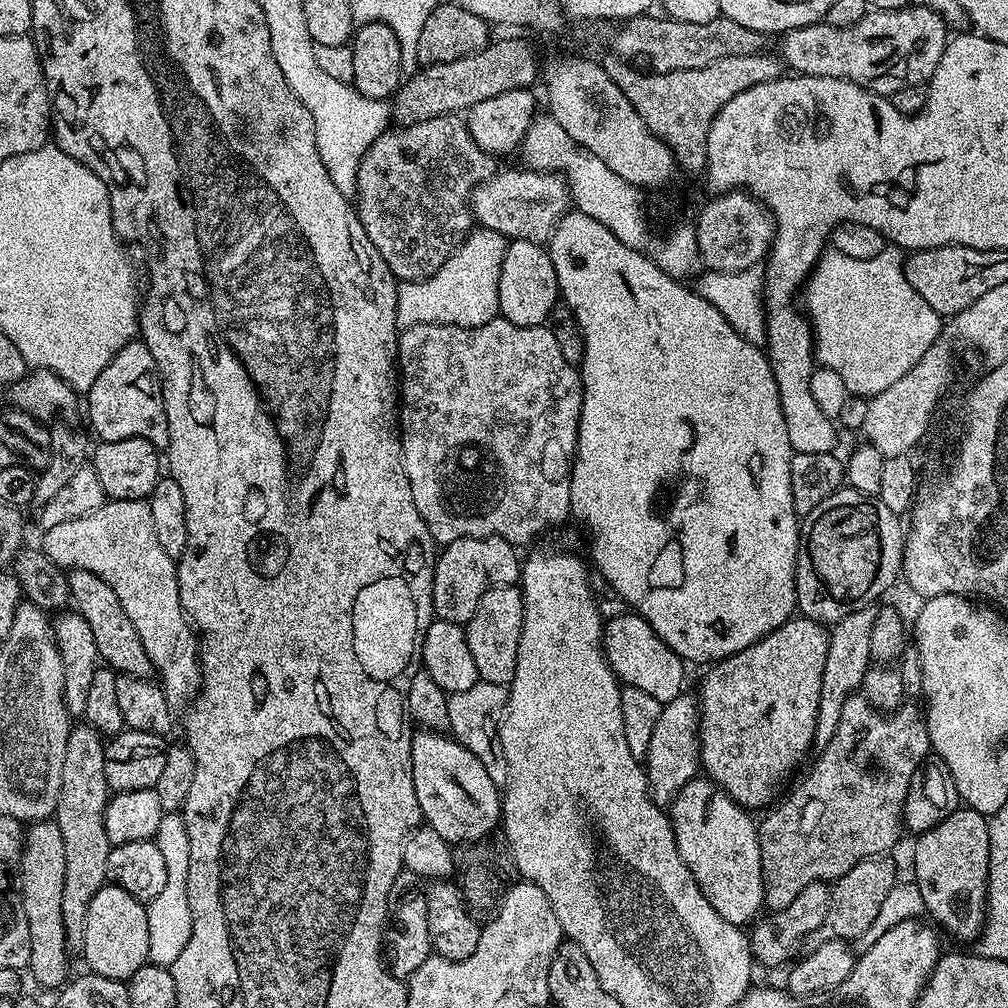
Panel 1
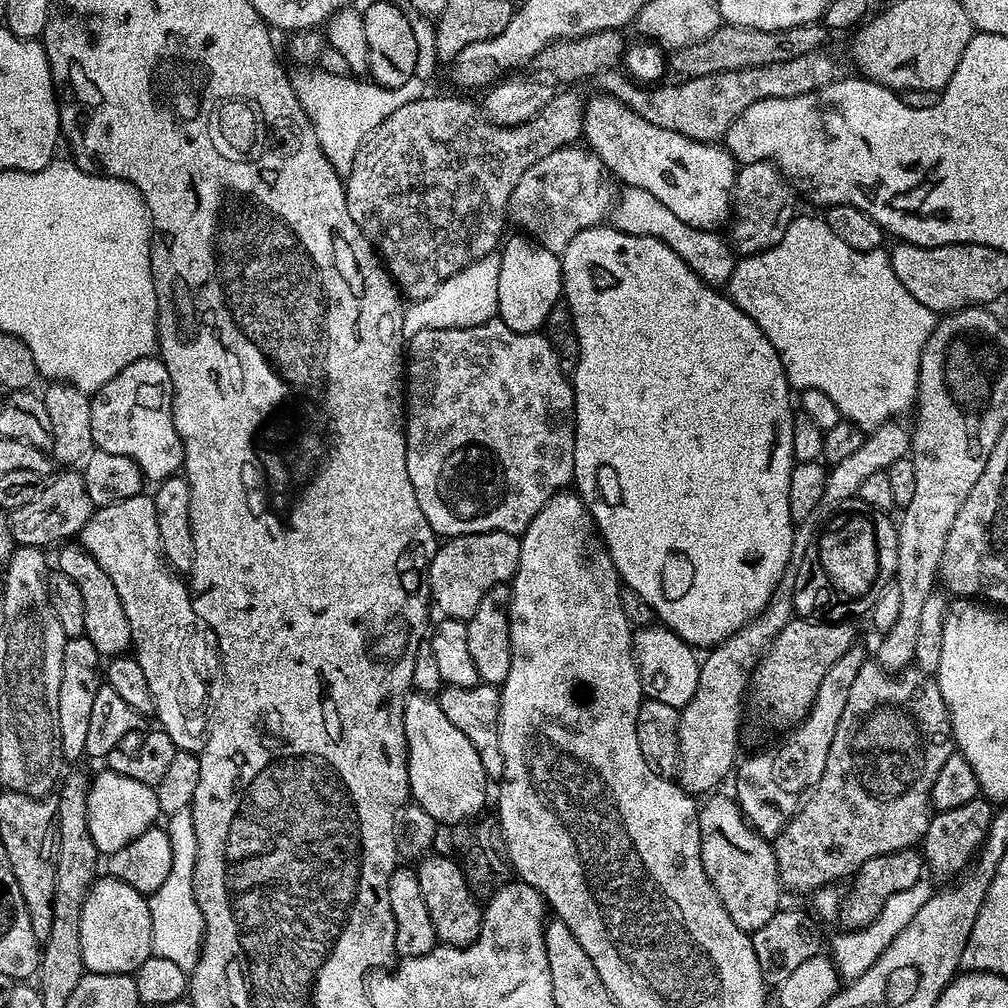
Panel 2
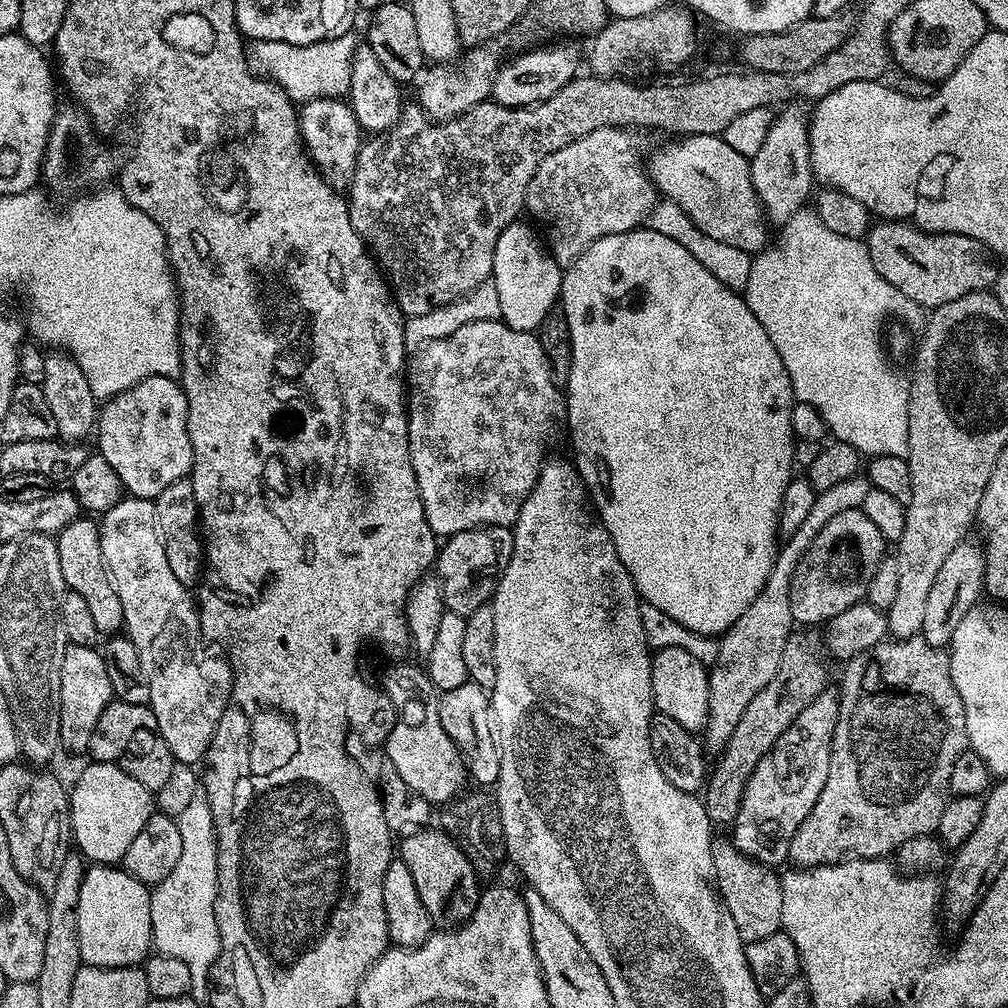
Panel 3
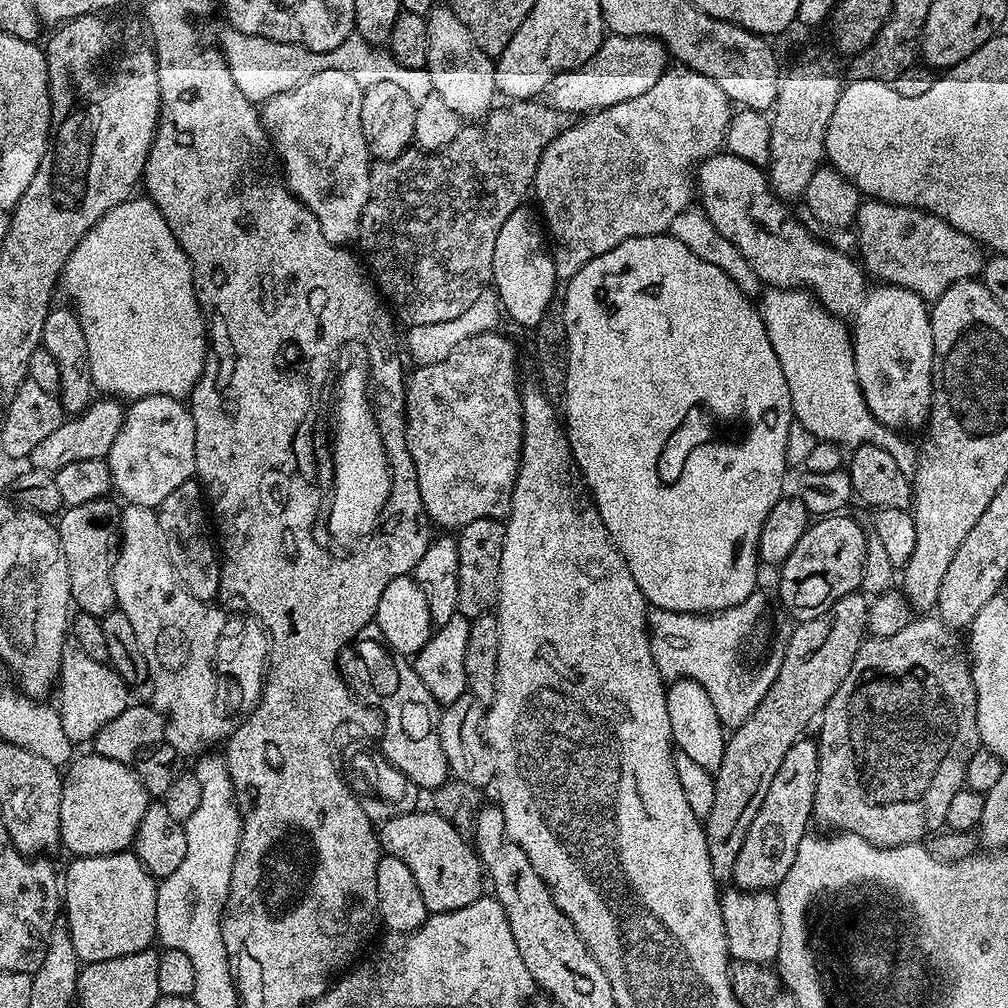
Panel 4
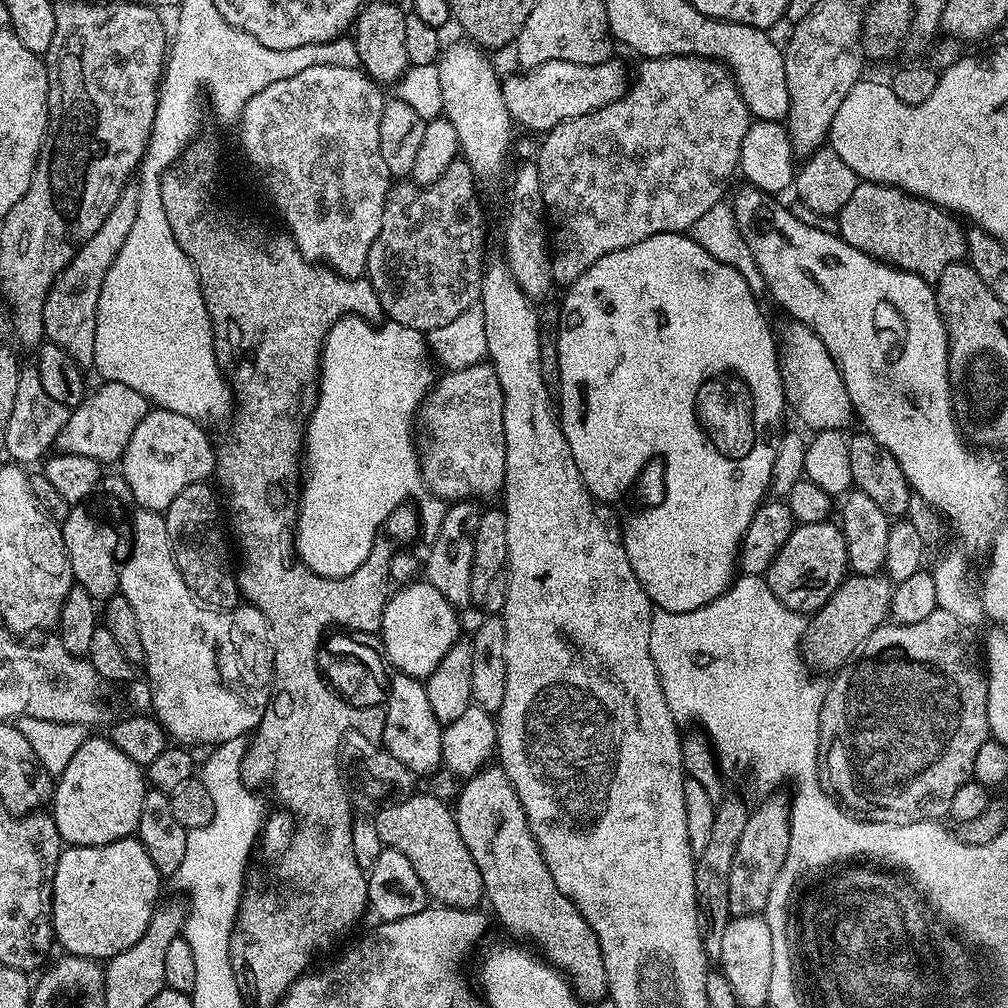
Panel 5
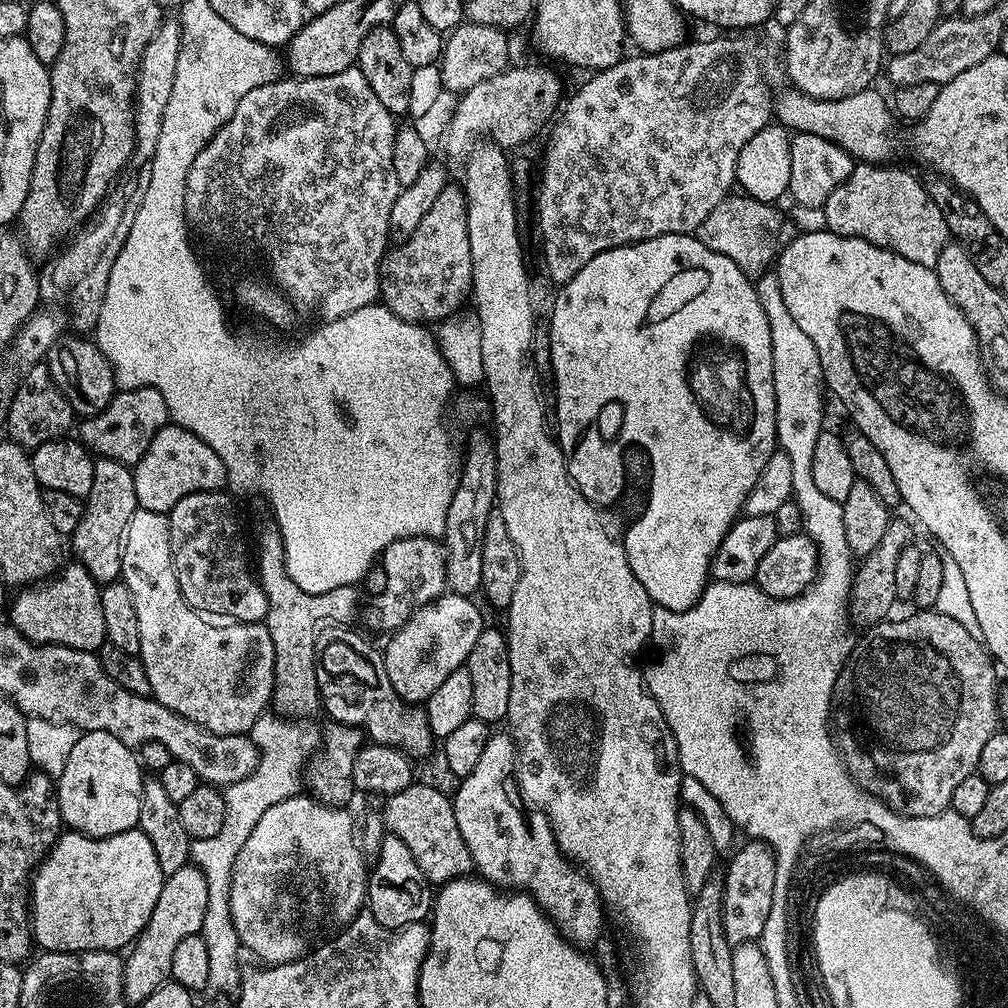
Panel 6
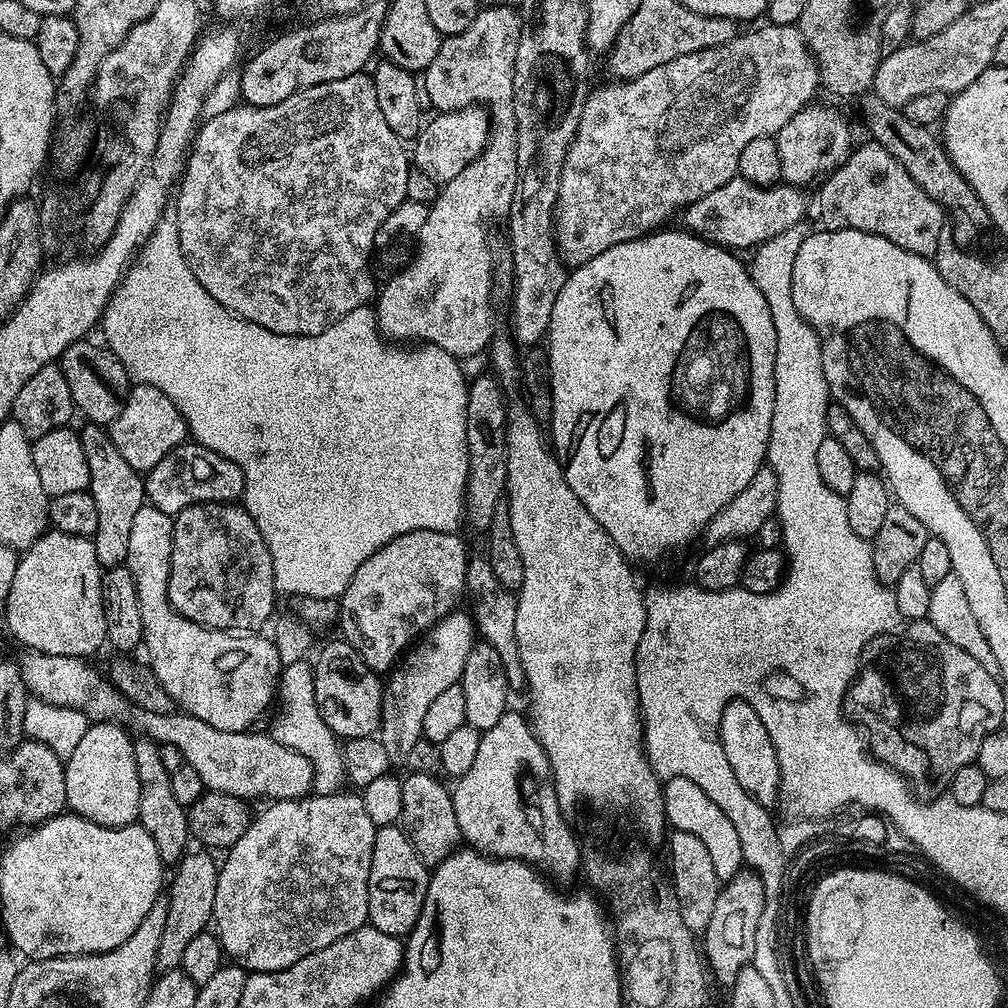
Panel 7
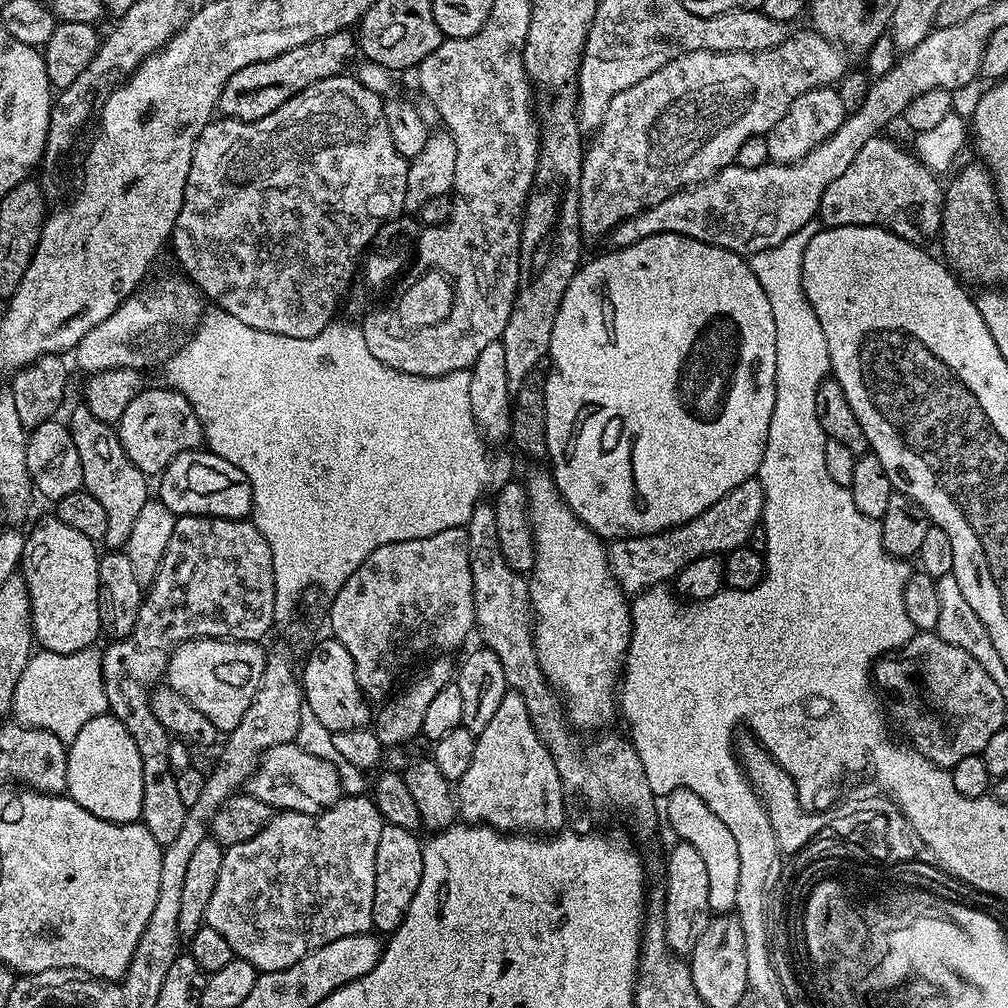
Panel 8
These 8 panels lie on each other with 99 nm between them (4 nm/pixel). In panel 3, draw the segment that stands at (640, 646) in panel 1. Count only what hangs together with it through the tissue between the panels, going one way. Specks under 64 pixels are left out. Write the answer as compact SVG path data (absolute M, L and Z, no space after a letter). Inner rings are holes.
M682 647L657 649L652 658L652 702L659 715L672 718L691 733L703 731L709 710L709 671L696 655Z

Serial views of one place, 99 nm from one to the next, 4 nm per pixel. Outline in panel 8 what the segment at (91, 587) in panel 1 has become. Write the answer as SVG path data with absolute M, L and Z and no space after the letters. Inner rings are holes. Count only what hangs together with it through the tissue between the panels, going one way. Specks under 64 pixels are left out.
M77 406L72 417L66 420L70 434L74 438L74 446L78 446L78 462L82 462L83 491L94 494L98 503L106 510L106 534L103 543L109 549L120 550L127 545L130 530L134 527L134 518L138 518L142 506L150 499L148 492L149 477L130 462L126 450L122 450L120 433L115 427L102 418L94 418L90 410Z

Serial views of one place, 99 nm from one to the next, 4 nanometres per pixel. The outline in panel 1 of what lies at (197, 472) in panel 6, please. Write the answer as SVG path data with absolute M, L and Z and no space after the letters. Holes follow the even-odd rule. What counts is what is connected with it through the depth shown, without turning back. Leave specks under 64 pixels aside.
M143 340L130 341L98 374L92 389L86 393L88 400L88 420L101 441L118 442L126 438L149 440L157 450L168 447L168 423L164 399L160 389L160 375L154 362L154 354Z

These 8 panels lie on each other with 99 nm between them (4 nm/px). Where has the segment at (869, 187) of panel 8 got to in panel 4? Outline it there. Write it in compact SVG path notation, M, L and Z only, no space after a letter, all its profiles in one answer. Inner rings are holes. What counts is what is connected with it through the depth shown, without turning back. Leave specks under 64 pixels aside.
M865 199L856 215L854 232L860 235L859 259L869 277L877 276L877 281L910 290L925 302L935 302L947 288L954 286L954 282L979 277L984 270L986 252L977 240L962 234L962 230L954 230L954 226L945 220L930 212L923 212L921 208Z

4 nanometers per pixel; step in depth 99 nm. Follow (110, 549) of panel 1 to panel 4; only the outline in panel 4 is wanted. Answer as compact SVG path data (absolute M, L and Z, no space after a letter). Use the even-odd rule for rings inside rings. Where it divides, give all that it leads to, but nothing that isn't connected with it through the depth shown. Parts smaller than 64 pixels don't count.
M128 504L121 511L120 527L118 529L118 551L115 553L112 561L112 581L114 582L114 594L116 595L116 608L122 614L126 614L126 618L130 618L130 622L134 626L134 635L138 637L138 646L142 646L142 654L146 654L148 679L150 681L150 689L152 688L152 699L150 700L157 711L164 716L165 741L181 757L193 756L193 758L196 758L209 750L215 749L212 748L215 744L223 745L228 737L231 736L233 730L255 710L256 703L260 701L260 695L264 692L270 637L264 631L264 627L260 625L260 621L256 617L247 614L236 614L236 617L229 622L228 628L225 628L226 616L224 613L219 612L216 608L212 608L216 606L213 606L211 603L194 598L194 594L190 594L190 590L186 590L186 586L182 586L178 574L174 574L174 566L170 566L170 554L166 550L166 538L162 538L162 526L158 522L156 513L157 509L155 508L147 508L137 504Z

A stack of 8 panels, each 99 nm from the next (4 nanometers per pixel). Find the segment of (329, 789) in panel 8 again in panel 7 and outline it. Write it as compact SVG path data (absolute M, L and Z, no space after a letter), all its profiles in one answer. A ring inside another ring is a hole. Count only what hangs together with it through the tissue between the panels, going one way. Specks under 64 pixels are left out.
M29 651L25 660L19 661L20 673L24 679L24 685L35 699L62 706L73 708L82 714L86 714L92 722L111 722L121 726L127 725L131 718L136 723L136 732L146 735L158 745L174 746L181 755L183 763L194 766L194 770L202 778L205 789L210 792L221 792L222 794L234 794L239 800L255 802L271 802L274 800L303 800L305 796L313 791L316 782L316 769L313 768L311 760L307 760L298 750L282 746L271 734L264 736L257 730L246 732L227 732L226 730L214 730L206 722L188 715L183 710L173 710L170 714L150 714L149 712L134 711L127 698L108 679L103 671L91 668L87 659L79 656L47 656L45 652Z

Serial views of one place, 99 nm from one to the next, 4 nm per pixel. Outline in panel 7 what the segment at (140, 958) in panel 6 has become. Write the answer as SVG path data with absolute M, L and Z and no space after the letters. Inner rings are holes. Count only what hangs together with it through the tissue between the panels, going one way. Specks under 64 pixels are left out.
M189 850L184 853L180 863L175 865L176 877L171 877L170 887L167 889L168 913L166 914L166 931L158 942L156 962L161 969L180 967L182 954L186 945L198 934L202 934L212 924L214 910L214 890L218 890L220 864L213 853L208 850Z

